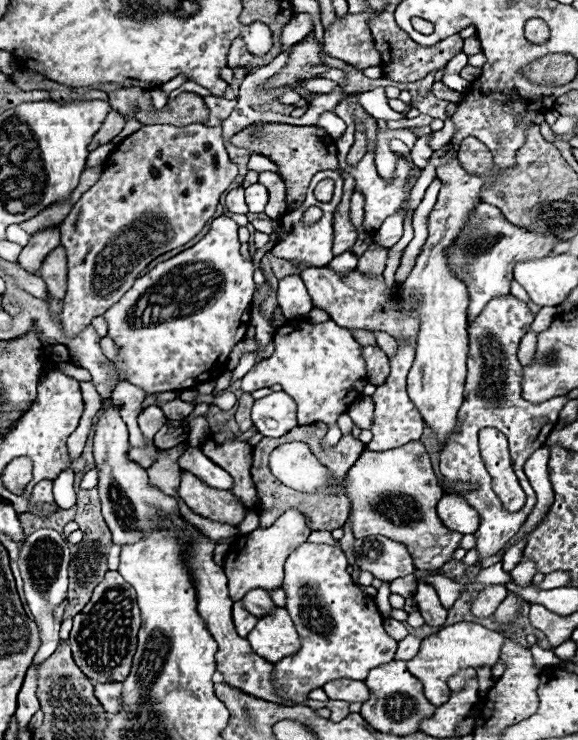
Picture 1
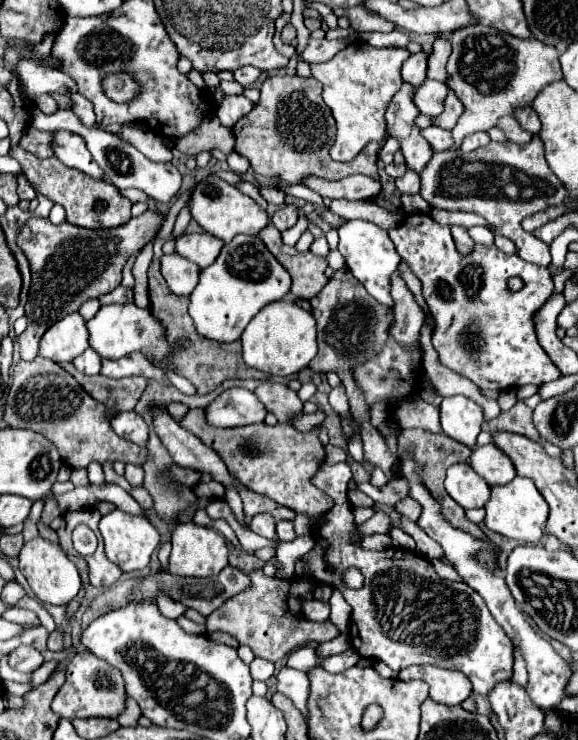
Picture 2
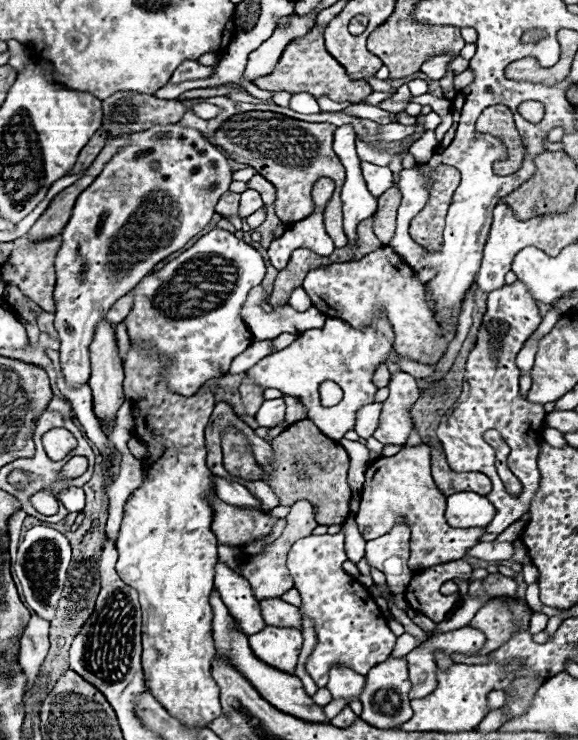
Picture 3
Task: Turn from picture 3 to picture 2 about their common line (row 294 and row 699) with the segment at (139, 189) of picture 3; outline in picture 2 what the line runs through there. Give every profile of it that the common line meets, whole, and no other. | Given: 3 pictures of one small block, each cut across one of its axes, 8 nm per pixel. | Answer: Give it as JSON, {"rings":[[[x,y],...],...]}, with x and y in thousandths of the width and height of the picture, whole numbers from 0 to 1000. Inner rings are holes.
{"rings":[[[156,881],[131,884],[114,903],[114,922],[90,946],[90,959],[118,973],[128,970],[201,970],[215,957],[215,919],[201,903],[180,892],[156,886]]]}

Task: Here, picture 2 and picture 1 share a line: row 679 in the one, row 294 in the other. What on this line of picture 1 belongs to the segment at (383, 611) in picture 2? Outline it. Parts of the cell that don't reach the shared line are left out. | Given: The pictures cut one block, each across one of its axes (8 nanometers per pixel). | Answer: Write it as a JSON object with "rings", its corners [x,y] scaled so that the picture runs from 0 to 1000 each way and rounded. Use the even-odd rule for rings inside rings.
{"rings":[[[827,273],[799,308],[796,319],[772,335],[772,349],[779,365],[806,384],[813,408],[810,408],[810,441],[830,427],[837,414],[862,400],[882,400],[886,365],[896,354],[941,349],[952,343],[965,324],[945,316],[924,316],[907,308],[882,303],[869,286],[841,273]]]}

